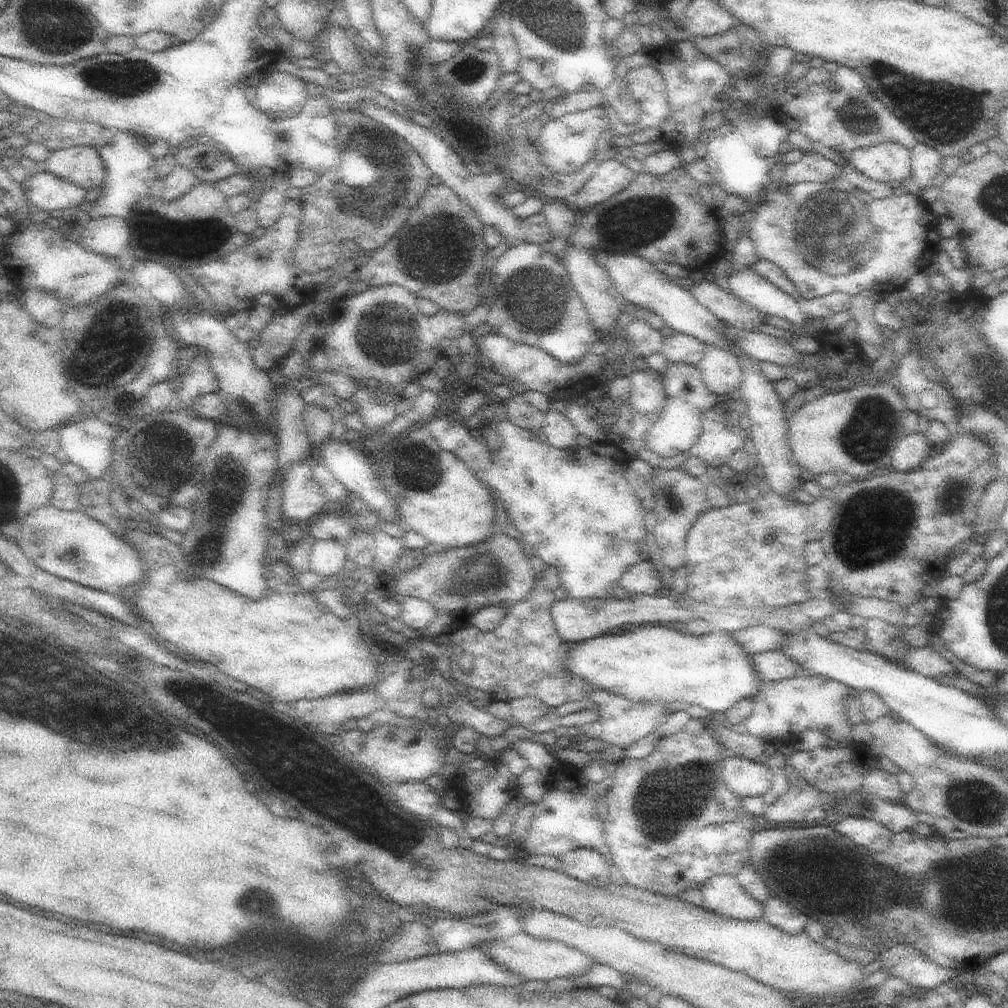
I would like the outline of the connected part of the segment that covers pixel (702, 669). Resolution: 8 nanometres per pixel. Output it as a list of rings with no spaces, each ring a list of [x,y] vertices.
[[[651,624],[651,625],[639,625],[639,626],[627,626],[624,629],[620,629],[618,631],[614,631],[607,635],[597,636],[596,638],[585,640],[573,645],[568,645],[569,651],[565,656],[565,670],[572,676],[579,676],[582,680],[589,682],[594,688],[598,687],[599,689],[614,692],[614,694],[620,694],[620,696],[626,696],[628,700],[632,700],[632,702],[642,702],[646,700],[646,703],[652,702],[652,700],[662,700],[662,702],[666,702],[666,704],[672,704],[672,702],[678,702],[678,700],[682,700],[682,702],[678,702],[680,706],[682,704],[686,704],[686,706],[701,706],[702,708],[706,708],[706,710],[710,710],[711,713],[716,714],[717,716],[723,716],[727,710],[730,710],[738,701],[742,699],[746,699],[751,696],[756,696],[759,693],[759,688],[761,687],[761,683],[763,680],[778,680],[782,679],[790,679],[796,676],[803,676],[804,670],[801,666],[794,662],[787,654],[784,654],[784,651],[780,649],[776,649],[773,651],[764,651],[763,653],[755,654],[751,657],[741,646],[740,644],[734,640],[732,632],[724,632],[720,629],[715,629],[710,634],[707,635],[693,635],[690,633],[681,633],[680,631],[676,631],[673,628],[667,628],[659,624]]]

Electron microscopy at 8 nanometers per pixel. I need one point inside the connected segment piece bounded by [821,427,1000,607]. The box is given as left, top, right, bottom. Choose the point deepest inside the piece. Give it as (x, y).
(932, 509)

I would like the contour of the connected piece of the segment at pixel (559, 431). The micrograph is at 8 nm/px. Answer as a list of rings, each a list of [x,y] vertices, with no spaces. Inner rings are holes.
[[[552,405],[544,413],[545,421],[540,433],[542,438],[557,449],[566,450],[574,447],[579,435],[574,423],[567,416],[560,414]]]

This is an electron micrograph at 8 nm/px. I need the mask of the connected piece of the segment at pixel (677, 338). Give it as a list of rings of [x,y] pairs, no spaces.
[[[675,331],[665,337],[661,353],[664,354],[667,364],[686,363],[697,366],[705,351],[705,343],[695,336]]]

